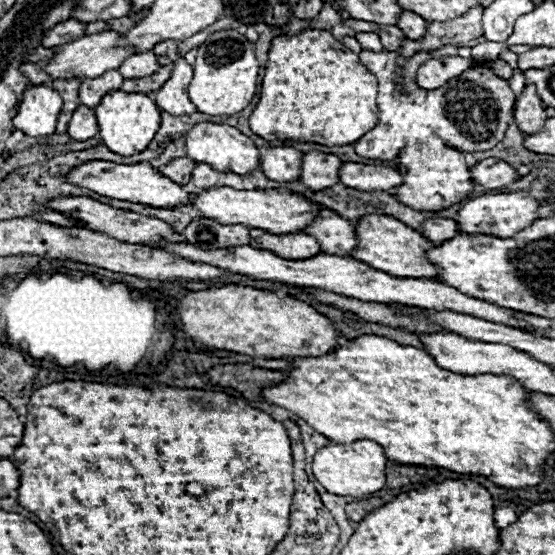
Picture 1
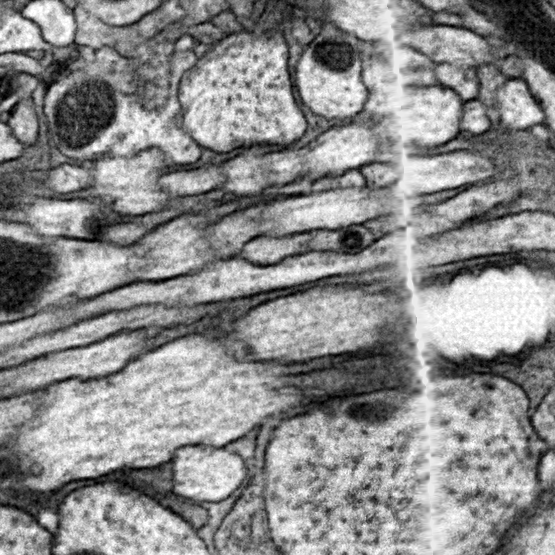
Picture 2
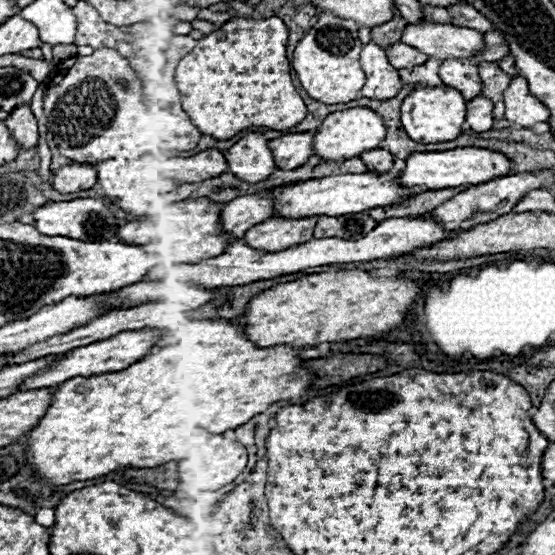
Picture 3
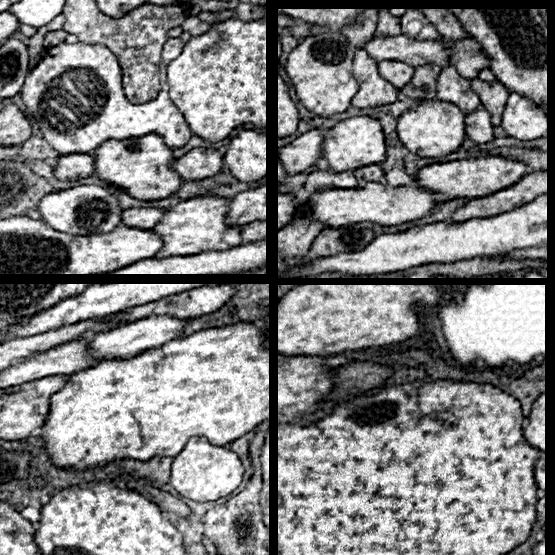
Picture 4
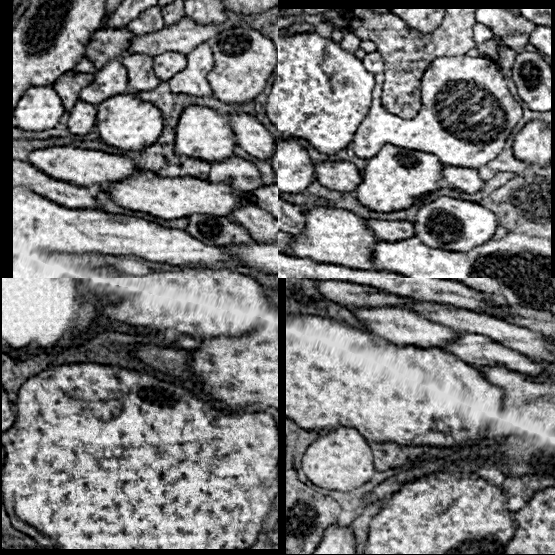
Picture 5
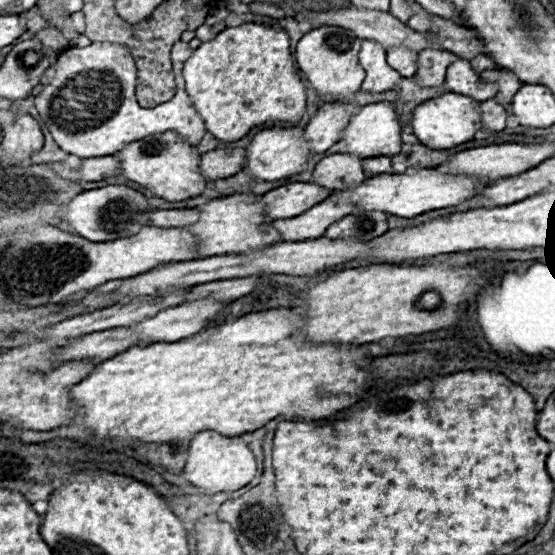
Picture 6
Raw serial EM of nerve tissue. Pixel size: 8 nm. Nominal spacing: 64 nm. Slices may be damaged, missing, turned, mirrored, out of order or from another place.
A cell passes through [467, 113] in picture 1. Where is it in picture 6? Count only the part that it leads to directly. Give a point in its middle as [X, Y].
[91, 109]

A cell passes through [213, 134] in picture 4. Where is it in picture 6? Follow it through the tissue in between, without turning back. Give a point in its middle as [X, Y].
[245, 76]

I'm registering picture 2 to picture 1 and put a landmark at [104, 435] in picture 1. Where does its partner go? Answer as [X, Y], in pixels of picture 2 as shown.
[447, 429]

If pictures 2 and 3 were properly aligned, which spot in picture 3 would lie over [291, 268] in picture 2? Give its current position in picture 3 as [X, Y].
[290, 255]

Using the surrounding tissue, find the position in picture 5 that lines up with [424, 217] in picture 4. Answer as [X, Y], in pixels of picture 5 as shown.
[140, 210]

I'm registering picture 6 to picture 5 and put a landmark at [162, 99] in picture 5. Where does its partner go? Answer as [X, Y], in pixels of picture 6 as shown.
[410, 97]

